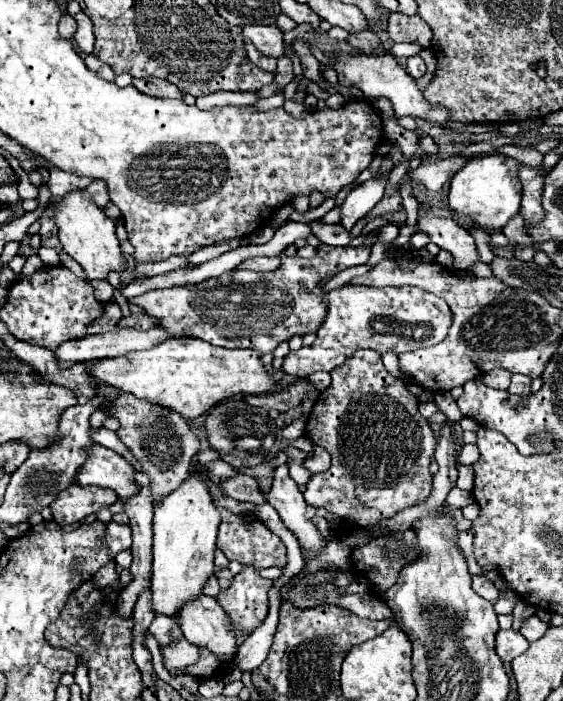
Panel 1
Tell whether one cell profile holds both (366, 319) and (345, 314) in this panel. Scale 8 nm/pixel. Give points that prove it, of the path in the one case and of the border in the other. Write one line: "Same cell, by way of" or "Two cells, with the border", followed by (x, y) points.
Same cell, by way of (357, 315)

